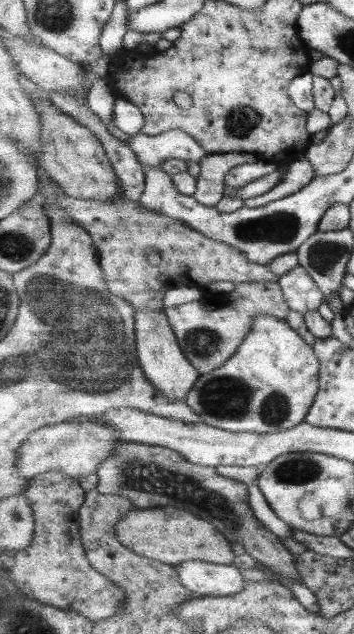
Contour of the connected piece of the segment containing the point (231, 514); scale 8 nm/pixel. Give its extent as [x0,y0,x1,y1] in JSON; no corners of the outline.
[96,440,302,582]

